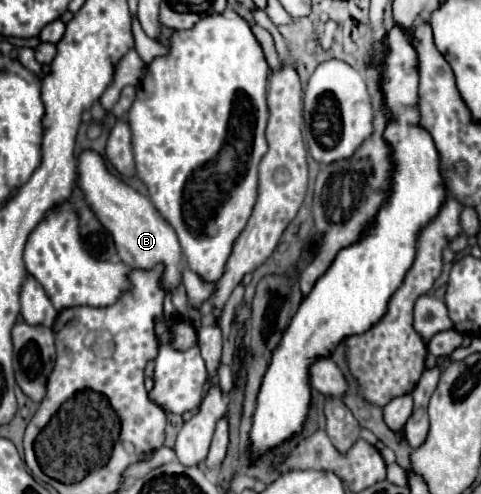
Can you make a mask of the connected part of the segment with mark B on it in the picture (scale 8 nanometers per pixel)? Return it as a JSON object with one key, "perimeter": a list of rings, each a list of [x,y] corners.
{"perimeter":[[[84,151],[80,155],[78,183],[96,217],[114,237],[120,259],[130,269],[154,269],[156,265],[162,263],[164,273],[160,277],[160,287],[166,293],[174,293],[182,285],[182,273],[180,273],[182,249],[178,247],[178,237],[174,235],[170,223],[166,223],[166,219],[162,219],[162,215],[154,211],[154,203],[150,203],[146,195],[140,195],[122,179],[118,179],[118,175],[108,171],[104,159],[94,151]]]}

